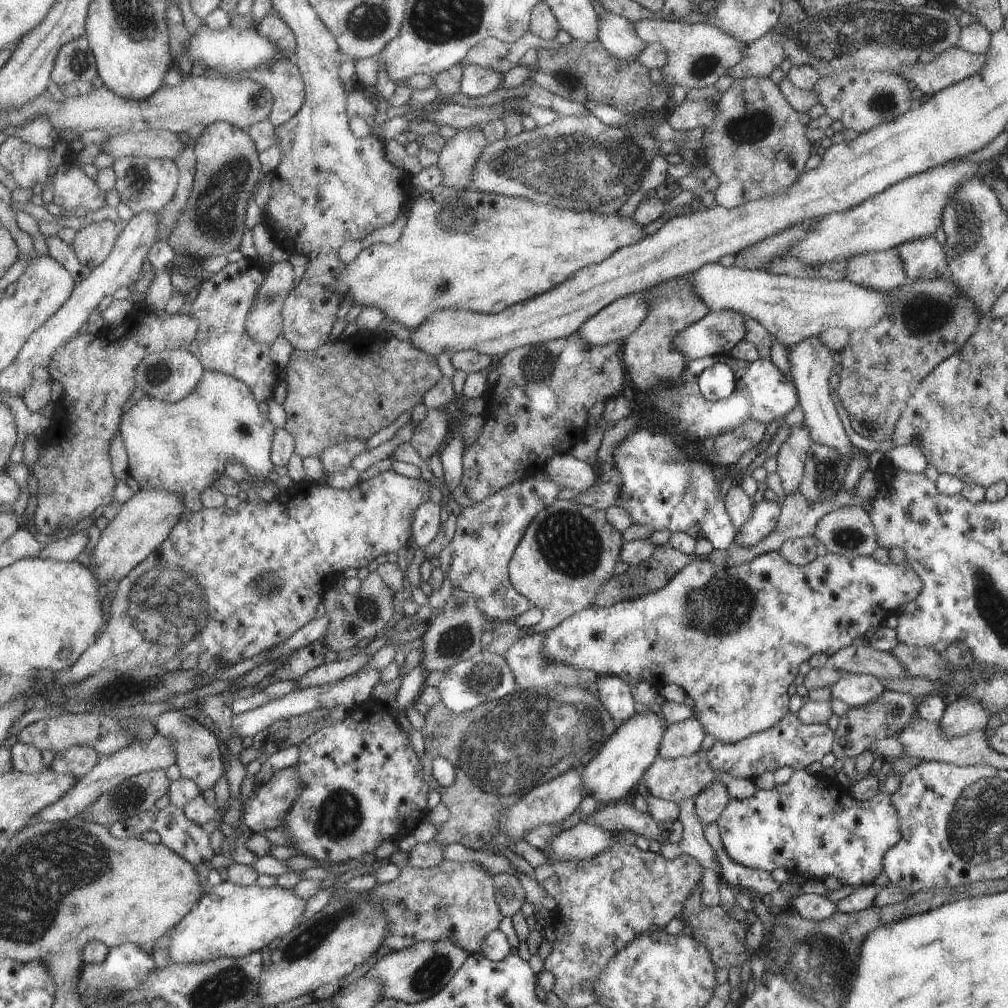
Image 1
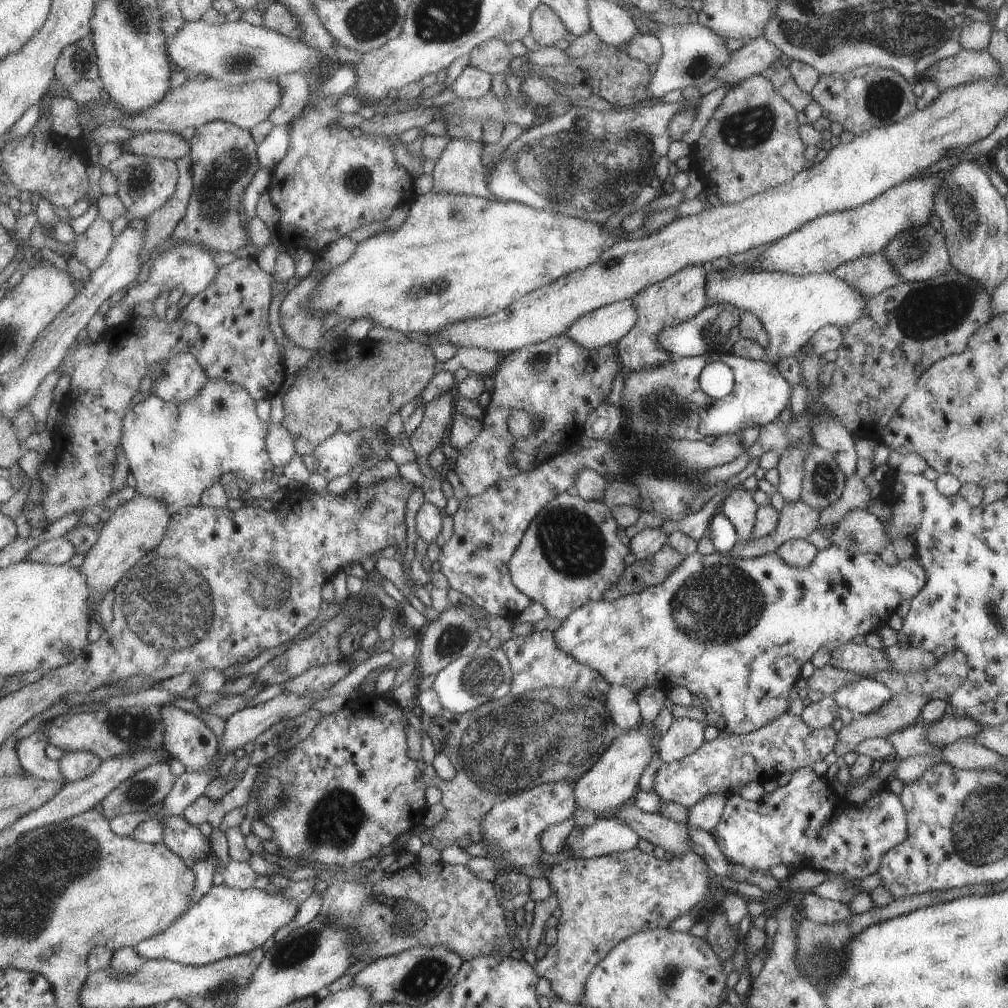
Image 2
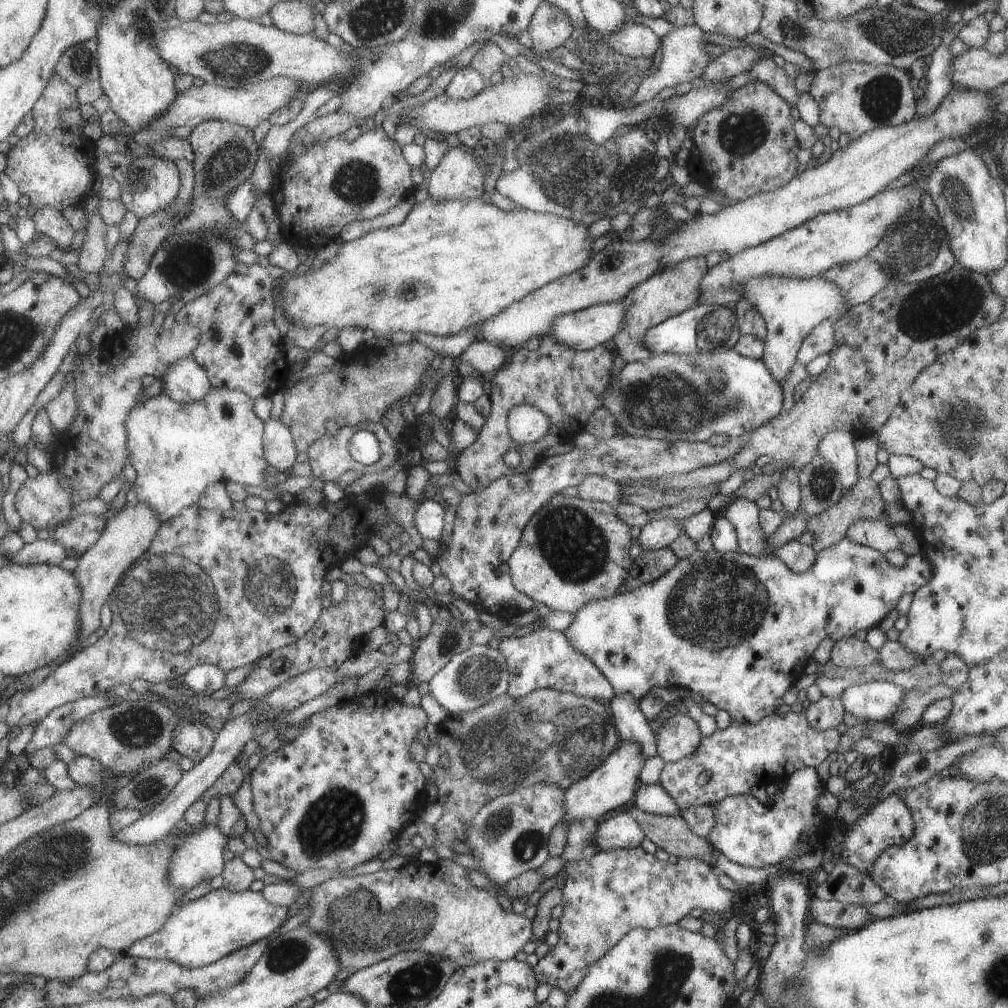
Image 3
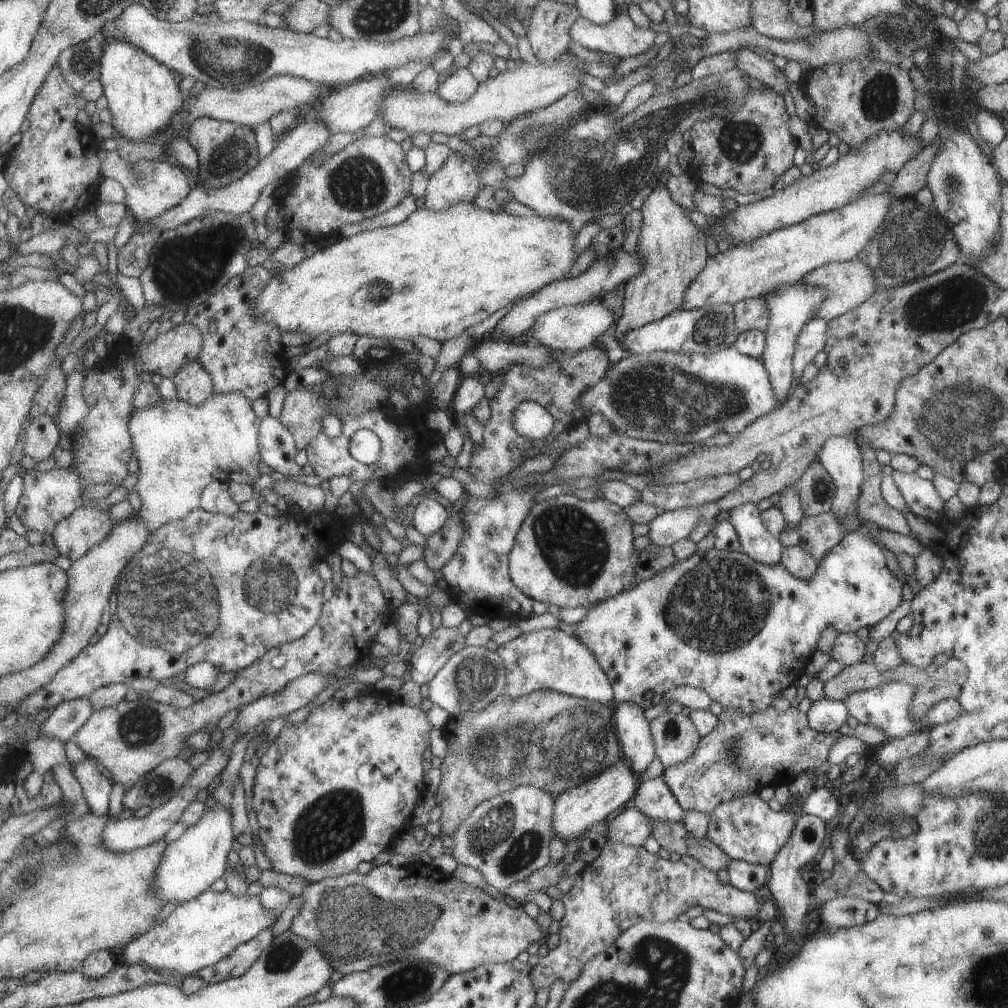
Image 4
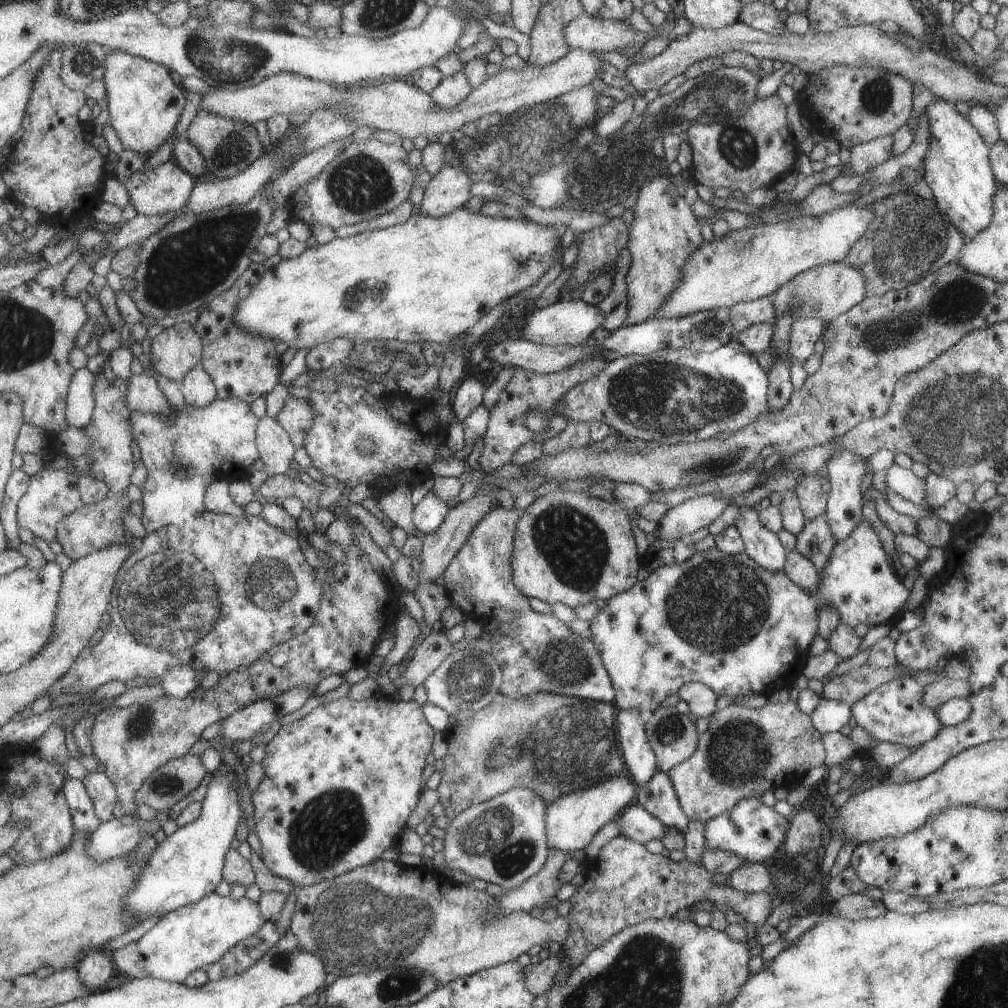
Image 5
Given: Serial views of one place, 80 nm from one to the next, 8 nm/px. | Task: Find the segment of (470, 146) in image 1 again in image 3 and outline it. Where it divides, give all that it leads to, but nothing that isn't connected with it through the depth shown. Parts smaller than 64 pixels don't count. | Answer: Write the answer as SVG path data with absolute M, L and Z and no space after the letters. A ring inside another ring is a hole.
M449 147L431 171L426 191L433 202L480 199L483 196L483 174L475 156L465 147Z

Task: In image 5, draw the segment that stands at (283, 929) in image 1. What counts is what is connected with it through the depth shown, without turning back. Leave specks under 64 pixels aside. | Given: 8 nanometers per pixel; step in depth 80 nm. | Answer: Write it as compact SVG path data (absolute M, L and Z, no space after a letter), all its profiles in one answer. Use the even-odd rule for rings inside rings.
M213 893L200 902L166 914L137 942L113 950L109 955L117 974L127 978L152 977L185 983L195 970L213 965L227 954L227 950L253 936L264 922L258 904L253 900L243 898L237 902L231 895L223 897Z

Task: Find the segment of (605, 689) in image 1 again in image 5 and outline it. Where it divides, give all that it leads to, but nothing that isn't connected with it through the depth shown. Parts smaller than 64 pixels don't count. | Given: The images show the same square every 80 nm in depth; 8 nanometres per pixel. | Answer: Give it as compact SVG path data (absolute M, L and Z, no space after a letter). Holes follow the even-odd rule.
M635 708L620 710L617 714L617 734L621 742L621 751L624 754L627 777L635 787L641 787L658 770L656 759L647 742L645 728L643 728L645 715Z

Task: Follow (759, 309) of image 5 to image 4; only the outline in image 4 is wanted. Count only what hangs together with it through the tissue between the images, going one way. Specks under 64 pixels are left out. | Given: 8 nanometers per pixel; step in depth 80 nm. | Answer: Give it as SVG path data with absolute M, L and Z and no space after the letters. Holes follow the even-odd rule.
M763 298L741 300L732 306L736 332L747 332L751 328L765 331L769 322L769 310Z

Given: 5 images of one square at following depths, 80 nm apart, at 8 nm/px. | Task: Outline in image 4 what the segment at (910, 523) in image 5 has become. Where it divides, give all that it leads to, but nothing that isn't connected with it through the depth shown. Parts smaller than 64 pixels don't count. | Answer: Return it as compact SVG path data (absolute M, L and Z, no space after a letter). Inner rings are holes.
M878 473L875 476L865 477L865 480L861 482L857 504L855 504L855 514L861 521L876 524L878 529L910 536L909 524L903 518L902 513L890 508L880 496L881 479L882 476Z

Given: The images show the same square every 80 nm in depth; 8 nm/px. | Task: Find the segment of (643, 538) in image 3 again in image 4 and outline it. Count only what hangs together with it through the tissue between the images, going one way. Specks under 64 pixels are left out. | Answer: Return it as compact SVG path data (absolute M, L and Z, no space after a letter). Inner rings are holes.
M715 501L662 511L647 524L646 536L652 544L671 547L677 540L688 538L701 522L712 523L719 512Z

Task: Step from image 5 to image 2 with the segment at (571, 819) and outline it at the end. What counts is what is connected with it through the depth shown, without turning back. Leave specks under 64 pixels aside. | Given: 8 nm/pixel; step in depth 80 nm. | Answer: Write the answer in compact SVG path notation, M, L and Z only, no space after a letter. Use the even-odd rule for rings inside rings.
M643 720L635 728L618 734L592 767L575 781L573 796L576 806L590 808L598 815L622 805L639 787L641 773L655 756L657 736L653 723L643 723Z

